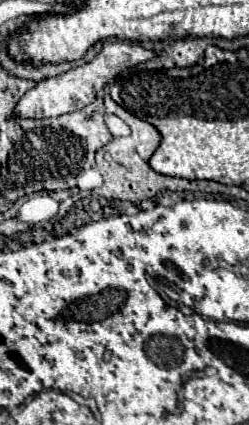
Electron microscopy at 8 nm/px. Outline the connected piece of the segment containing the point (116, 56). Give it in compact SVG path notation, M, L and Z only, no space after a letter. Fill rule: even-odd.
M103 43L101 51L97 53L97 57L81 67L69 69L67 73L61 73L57 77L51 79L43 79L39 81L37 87L33 87L31 91L27 91L21 101L17 103L17 117L31 117L31 119L41 119L41 117L57 117L63 113L71 113L71 111L79 111L85 105L89 105L95 99L95 93L99 89L103 89L109 81L113 81L123 69L135 67L139 63L145 63L149 59L153 59L157 53L153 49L145 49L143 45L137 43Z

